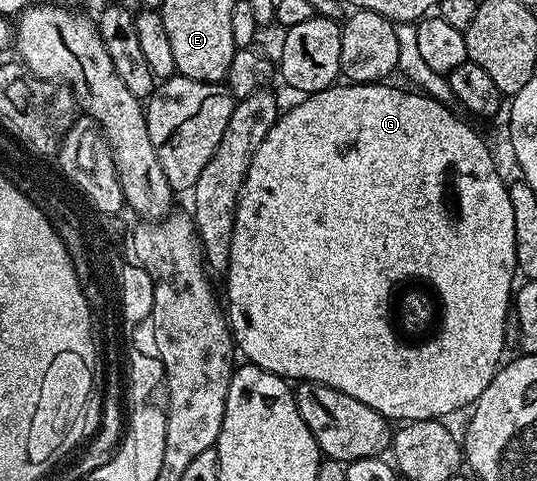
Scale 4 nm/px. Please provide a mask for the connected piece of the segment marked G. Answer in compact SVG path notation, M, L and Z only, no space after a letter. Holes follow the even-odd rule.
M337 83L329 89L305 96L289 113L281 112L277 116L274 127L270 127L270 135L262 139L262 147L258 147L254 155L254 163L250 163L250 171L246 175L246 183L236 208L234 239L230 241L226 274L228 328L232 331L235 348L244 352L245 362L277 373L282 378L296 383L317 381L334 387L350 395L350 399L366 403L366 407L378 411L392 423L448 419L451 413L459 409L467 410L475 406L482 391L486 391L500 368L500 356L506 352L506 319L514 305L512 280L518 277L514 251L514 211L510 208L508 185L500 178L487 143L462 118L455 117L445 102L435 101L419 91L407 93L404 89L395 89L388 84L392 83ZM447 181L456 192L456 209L460 212L457 221L452 218L448 201L444 198L444 184ZM407 277L416 277L412 279L419 279L429 285L440 285L436 294L440 296L442 304L448 305L448 317L444 321L444 333L440 333L439 339L405 343L398 336L390 316L390 306L394 301L392 288Z

